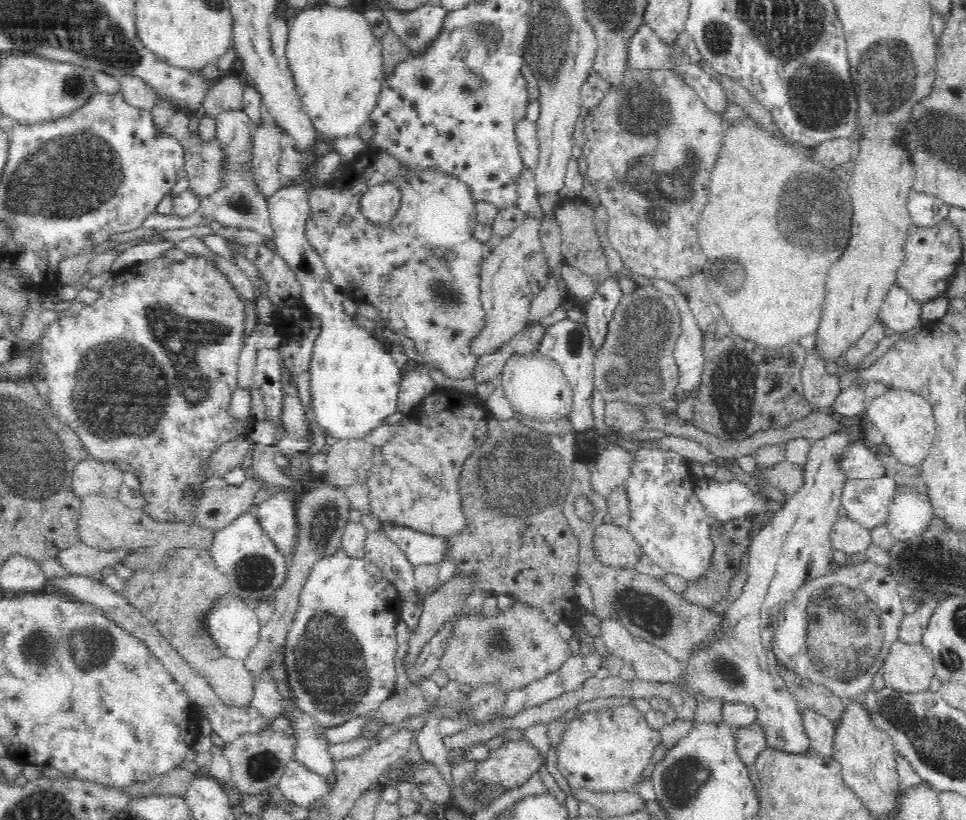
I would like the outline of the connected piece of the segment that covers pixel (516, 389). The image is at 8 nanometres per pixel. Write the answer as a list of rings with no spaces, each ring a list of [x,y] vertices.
[[[537,350],[510,357],[497,383],[502,384],[513,409],[520,412],[529,423],[565,418],[574,408],[574,393],[566,375],[554,359],[541,355]]]

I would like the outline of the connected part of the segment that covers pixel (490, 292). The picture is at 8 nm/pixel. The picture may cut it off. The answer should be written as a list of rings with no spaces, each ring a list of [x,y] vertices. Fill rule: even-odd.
[[[526,217],[516,231],[502,238],[482,261],[479,301],[483,310],[483,325],[468,343],[469,353],[476,358],[498,352],[525,330],[530,302],[549,277],[550,267],[538,240],[537,228],[537,219]]]

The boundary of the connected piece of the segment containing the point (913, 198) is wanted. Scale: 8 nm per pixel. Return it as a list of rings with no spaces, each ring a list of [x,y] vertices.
[[[913,189],[907,197],[905,207],[910,225],[926,228],[947,218],[949,205],[935,194]]]

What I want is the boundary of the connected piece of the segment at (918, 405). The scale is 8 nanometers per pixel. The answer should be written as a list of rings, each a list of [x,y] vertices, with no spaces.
[[[888,386],[884,394],[866,401],[864,418],[884,435],[884,442],[892,451],[892,456],[907,466],[920,466],[928,455],[935,432],[933,408],[926,397],[902,387]]]

